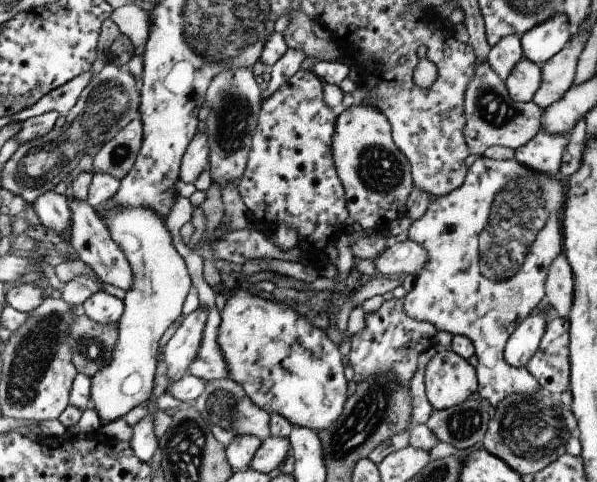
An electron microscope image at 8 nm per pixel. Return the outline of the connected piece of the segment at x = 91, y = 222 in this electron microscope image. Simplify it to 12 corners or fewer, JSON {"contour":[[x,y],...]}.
{"contour":[[67,195],[71,247],[100,281],[126,291],[128,257],[87,200]]}

